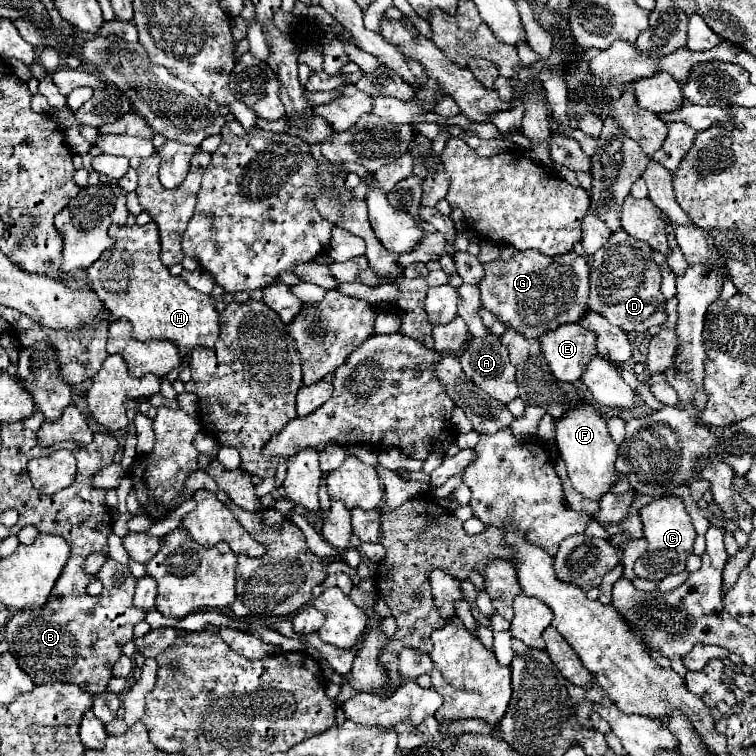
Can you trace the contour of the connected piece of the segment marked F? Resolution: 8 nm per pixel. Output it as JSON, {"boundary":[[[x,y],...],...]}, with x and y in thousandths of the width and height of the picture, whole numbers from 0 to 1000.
{"boundary":[[[769,534],[753,542],[742,556],[734,556],[734,563],[737,563],[734,577],[737,595],[750,616],[750,627],[758,646],[776,661],[798,659],[816,638],[816,624],[811,616],[816,606],[816,587],[806,577],[803,561],[795,553],[795,548],[790,548],[790,542],[782,534]]]}

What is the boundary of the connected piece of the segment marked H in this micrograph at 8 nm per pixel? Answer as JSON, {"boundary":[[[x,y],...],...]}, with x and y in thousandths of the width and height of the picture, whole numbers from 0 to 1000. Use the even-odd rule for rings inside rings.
{"boundary":[[[208,296],[192,299],[152,299],[147,302],[152,328],[163,339],[134,339],[118,354],[118,370],[131,397],[152,421],[168,421],[176,429],[176,447],[181,450],[226,450],[239,466],[258,458],[279,460],[290,444],[287,410],[279,392],[255,386],[239,365],[226,365],[224,354],[210,341],[210,304]],[[142,378],[168,378],[163,386],[142,386]]]}

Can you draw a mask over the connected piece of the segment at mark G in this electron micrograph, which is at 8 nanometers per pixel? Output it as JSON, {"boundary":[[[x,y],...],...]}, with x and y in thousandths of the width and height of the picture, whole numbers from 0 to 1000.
{"boundary":[[[694,331],[694,333],[681,333],[676,344],[657,341],[652,347],[644,347],[639,354],[642,354],[642,368],[634,373],[639,405],[649,410],[668,431],[681,434],[697,447],[713,447],[742,429],[766,426],[769,418],[776,413],[774,402],[779,394],[779,352],[776,344],[766,341],[763,333],[758,331],[734,341],[726,341],[713,331]]]}

